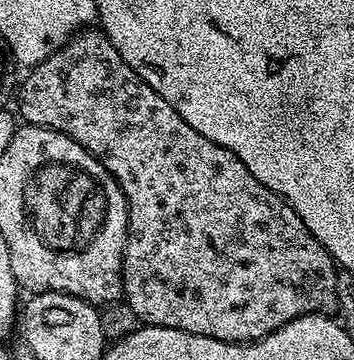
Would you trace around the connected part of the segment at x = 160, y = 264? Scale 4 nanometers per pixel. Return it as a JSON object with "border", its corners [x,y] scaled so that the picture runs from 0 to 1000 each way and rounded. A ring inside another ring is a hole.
{"border":[[[285,83],[223,86],[147,158],[82,189],[76,208],[45,264],[48,317],[82,350],[144,353],[237,403],[345,517],[367,617],[345,717],[345,817],[393,900],[508,914],[636,953],[715,953],[828,886],[952,856],[944,717],[881,658],[870,625],[805,553],[723,503],[678,436],[554,369],[345,167]]]}

